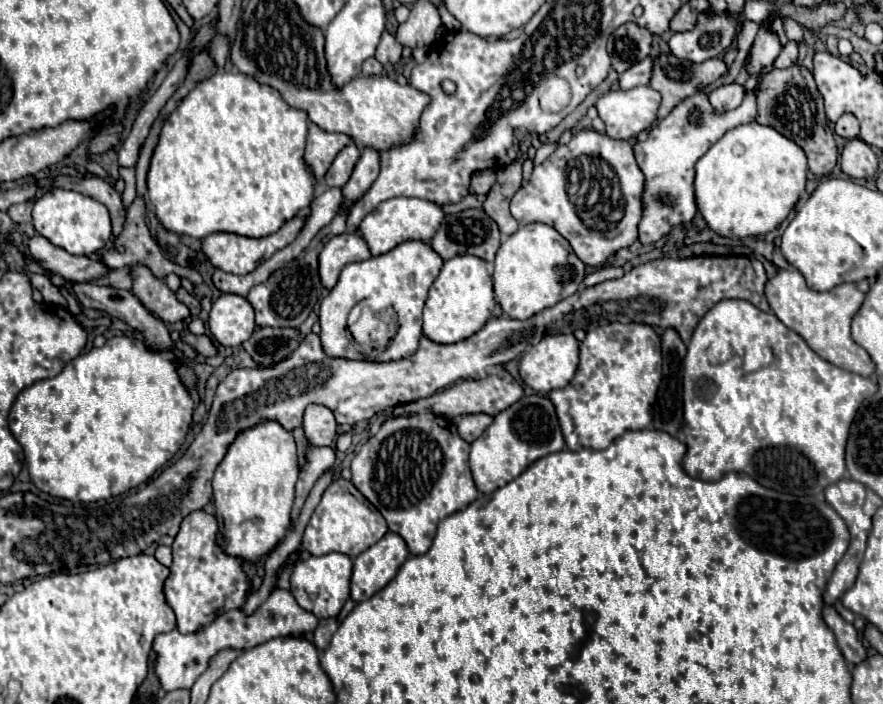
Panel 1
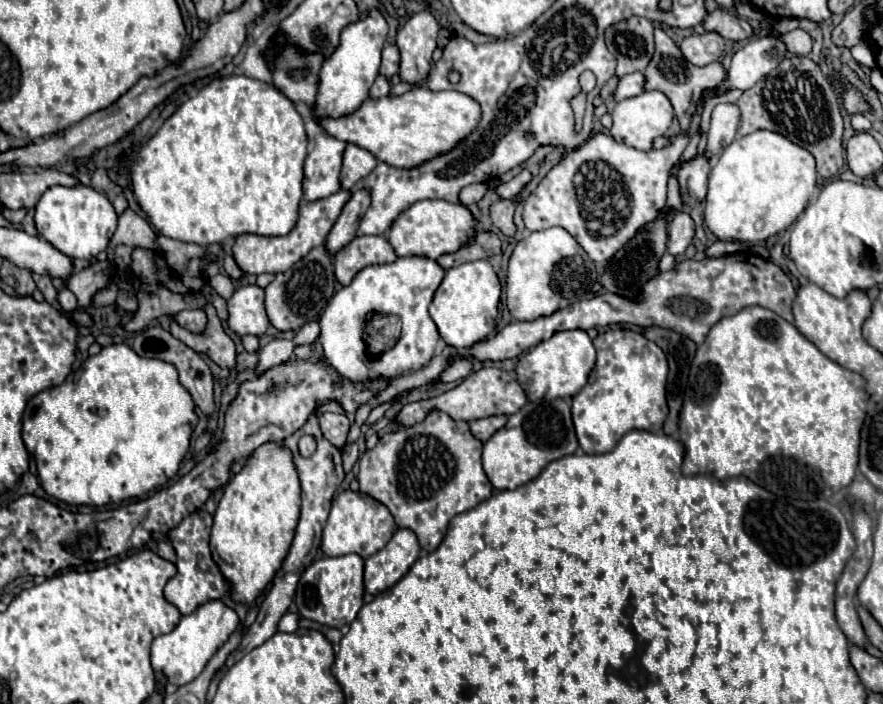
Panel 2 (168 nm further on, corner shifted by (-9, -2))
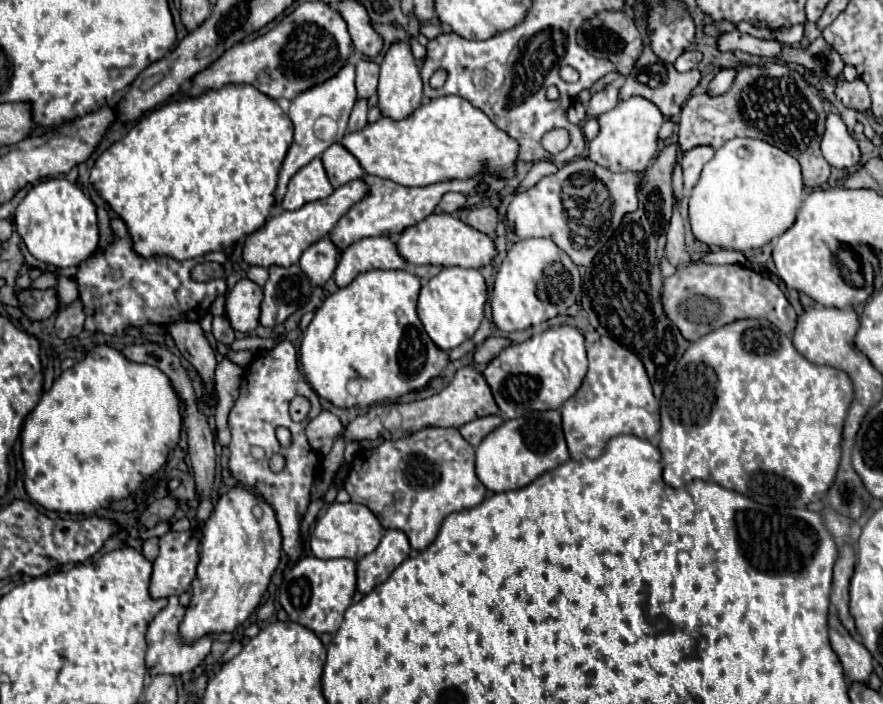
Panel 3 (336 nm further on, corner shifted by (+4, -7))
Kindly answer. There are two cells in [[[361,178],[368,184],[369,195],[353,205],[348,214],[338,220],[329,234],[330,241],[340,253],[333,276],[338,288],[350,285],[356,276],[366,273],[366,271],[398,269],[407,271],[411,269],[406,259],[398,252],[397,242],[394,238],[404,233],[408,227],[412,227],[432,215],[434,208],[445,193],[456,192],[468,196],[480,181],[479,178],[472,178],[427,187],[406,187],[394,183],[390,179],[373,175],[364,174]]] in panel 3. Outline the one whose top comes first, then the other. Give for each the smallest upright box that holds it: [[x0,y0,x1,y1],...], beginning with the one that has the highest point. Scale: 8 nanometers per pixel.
[[329,174,480,253],[333,237,411,288]]

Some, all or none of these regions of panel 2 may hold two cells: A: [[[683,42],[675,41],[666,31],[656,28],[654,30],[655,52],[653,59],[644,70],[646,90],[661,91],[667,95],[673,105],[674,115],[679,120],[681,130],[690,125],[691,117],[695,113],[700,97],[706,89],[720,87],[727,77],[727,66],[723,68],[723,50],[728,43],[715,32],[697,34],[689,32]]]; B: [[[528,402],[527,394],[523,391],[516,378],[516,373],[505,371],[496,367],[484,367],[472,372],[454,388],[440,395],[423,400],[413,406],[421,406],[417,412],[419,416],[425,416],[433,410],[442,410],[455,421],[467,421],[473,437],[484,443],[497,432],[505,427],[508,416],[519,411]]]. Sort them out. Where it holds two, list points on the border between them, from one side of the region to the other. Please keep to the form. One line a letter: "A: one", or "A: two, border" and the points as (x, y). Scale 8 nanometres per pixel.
A: two, border (679, 42), (678, 48), (682, 55), (695, 65), (701, 66), (712, 61), (722, 60)
B: two, border (507, 417), (501, 414), (489, 415), (487, 417), (471, 419), (468, 422)

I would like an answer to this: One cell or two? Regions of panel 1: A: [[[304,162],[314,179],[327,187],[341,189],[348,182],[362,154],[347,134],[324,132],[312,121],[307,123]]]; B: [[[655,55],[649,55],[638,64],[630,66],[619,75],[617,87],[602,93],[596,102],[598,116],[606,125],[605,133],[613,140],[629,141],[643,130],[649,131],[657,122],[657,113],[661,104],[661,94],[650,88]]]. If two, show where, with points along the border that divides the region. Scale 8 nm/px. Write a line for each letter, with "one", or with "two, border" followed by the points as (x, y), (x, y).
A: two, border (351, 143), (348, 143), (335, 156), (322, 179), (323, 181)
B: two, border (648, 85), (636, 85), (630, 89), (619, 89), (616, 87)

